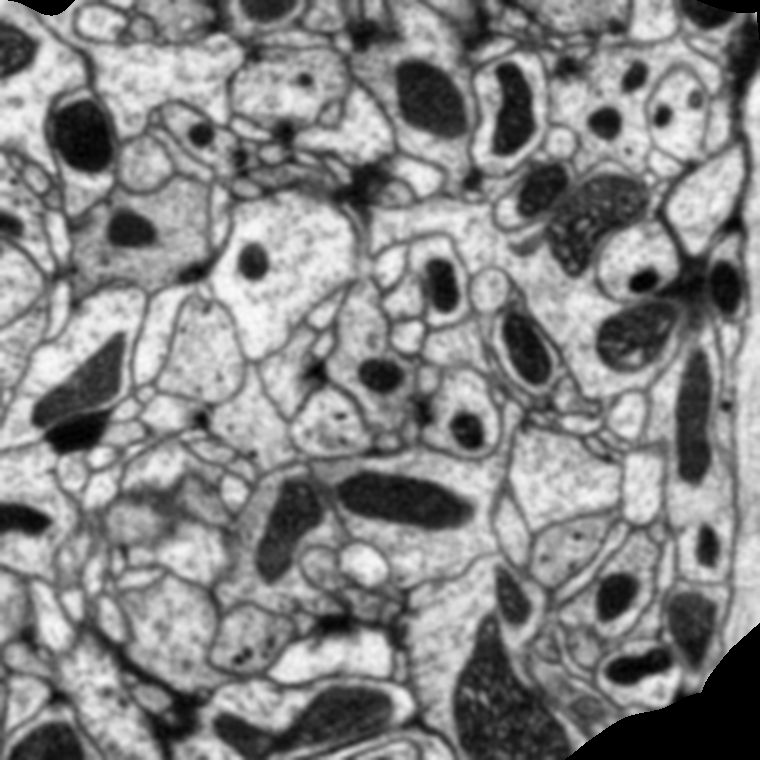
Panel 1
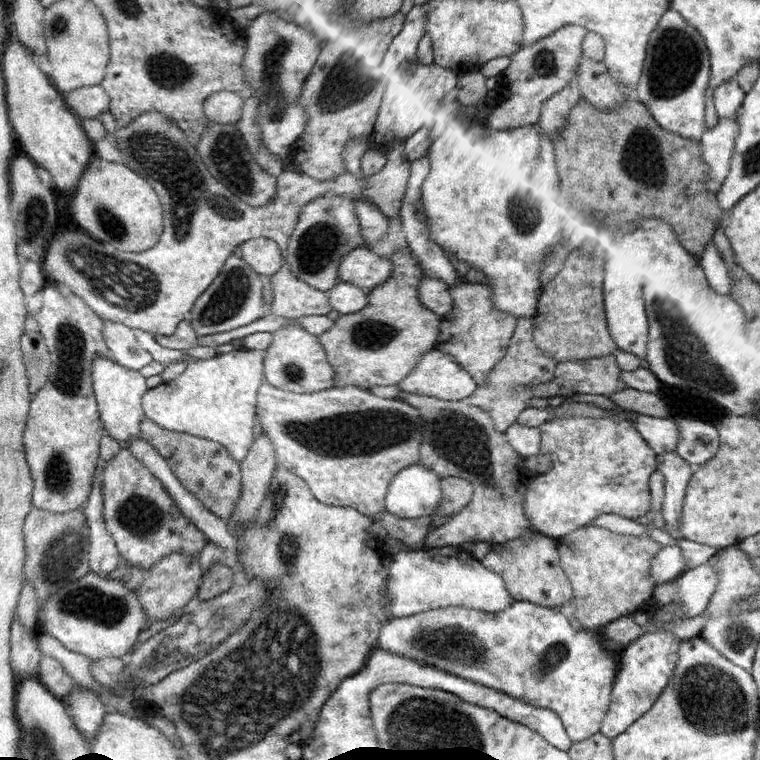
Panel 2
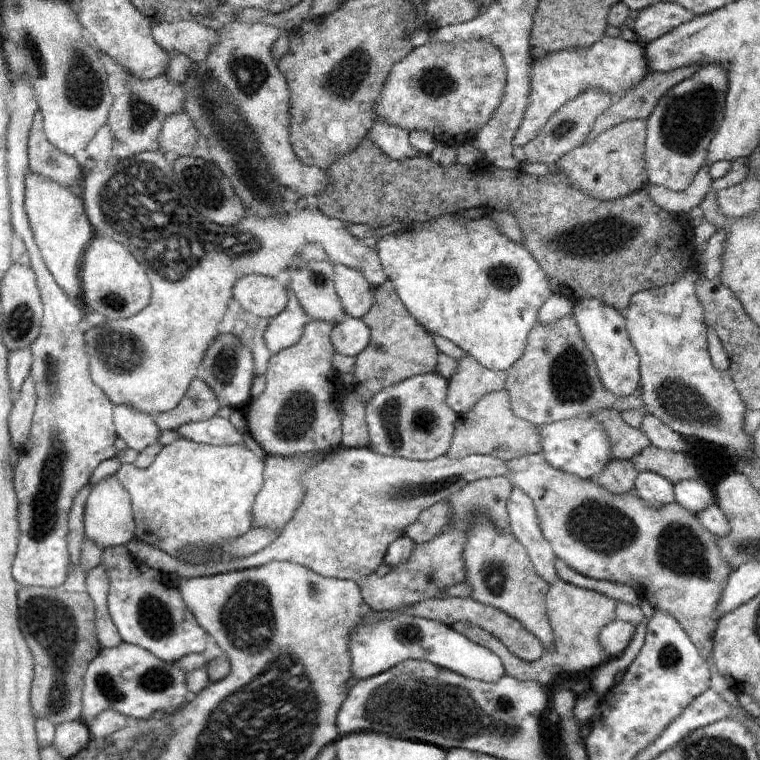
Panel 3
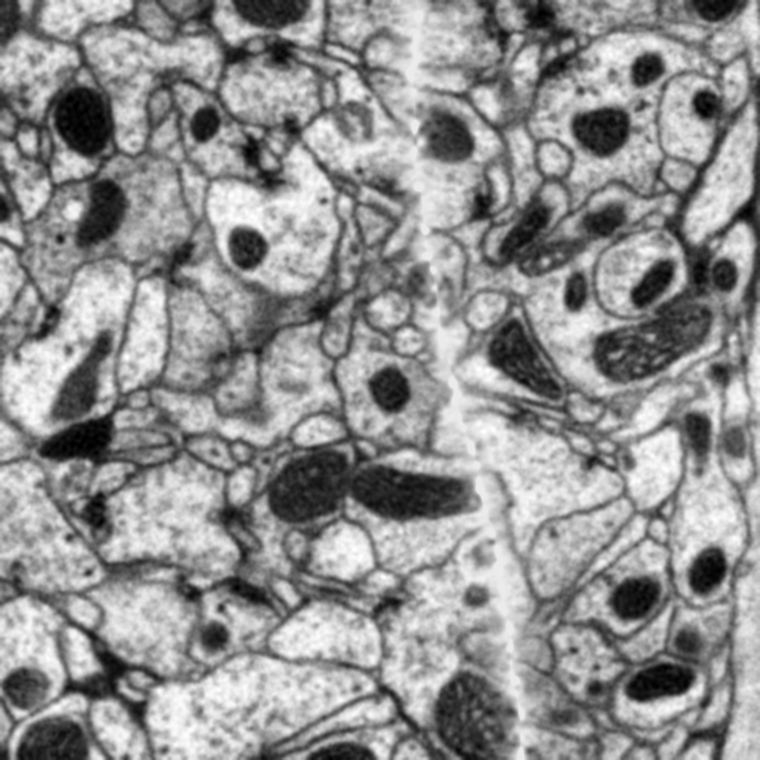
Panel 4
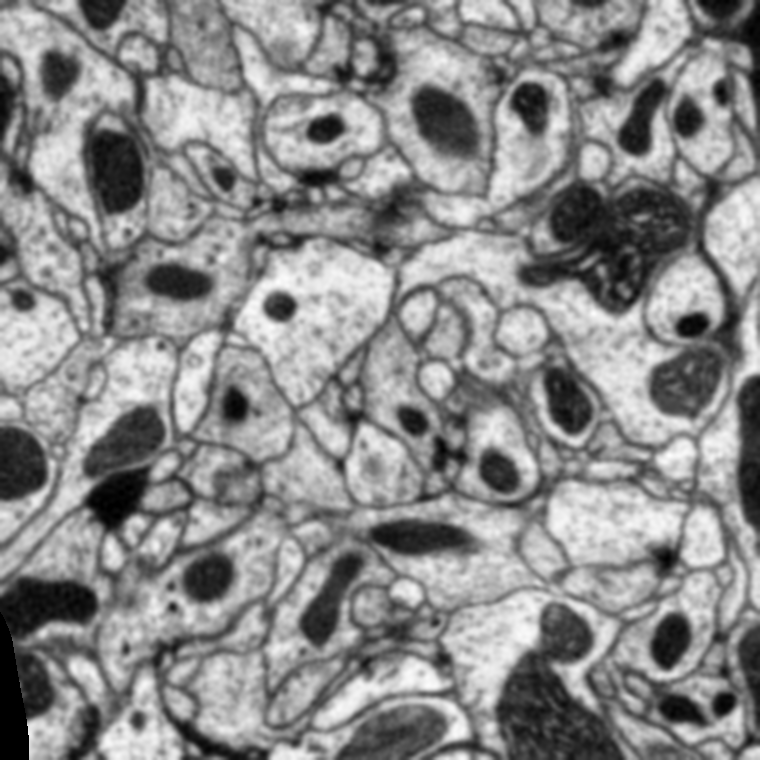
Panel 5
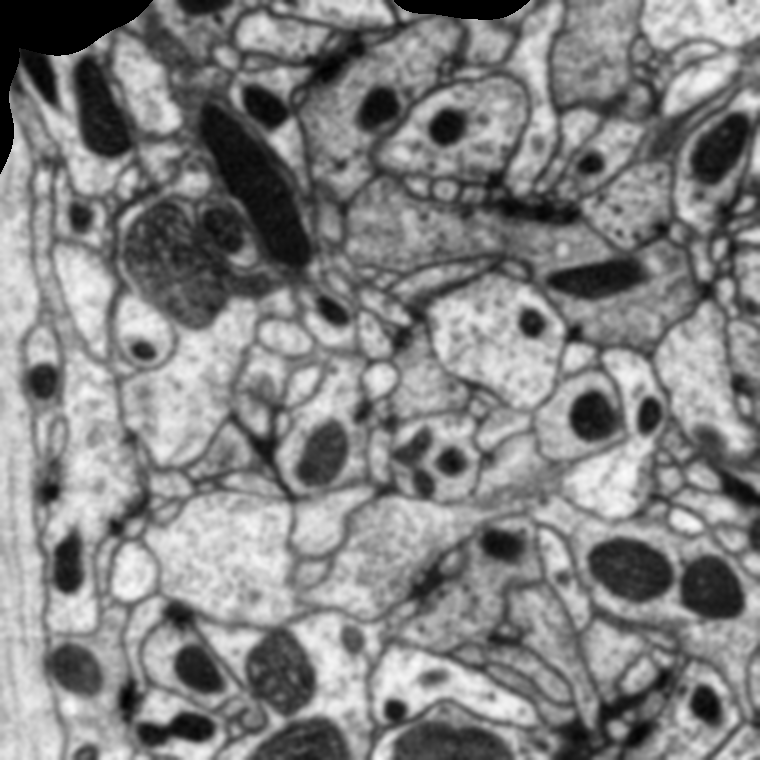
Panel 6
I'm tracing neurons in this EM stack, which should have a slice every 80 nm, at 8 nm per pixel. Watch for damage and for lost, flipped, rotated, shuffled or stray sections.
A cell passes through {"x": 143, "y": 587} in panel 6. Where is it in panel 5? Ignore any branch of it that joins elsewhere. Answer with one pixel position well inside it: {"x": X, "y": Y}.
{"x": 702, "y": 545}

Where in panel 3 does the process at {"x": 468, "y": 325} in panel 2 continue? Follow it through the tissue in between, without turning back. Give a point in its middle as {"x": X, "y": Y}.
{"x": 472, "y": 382}

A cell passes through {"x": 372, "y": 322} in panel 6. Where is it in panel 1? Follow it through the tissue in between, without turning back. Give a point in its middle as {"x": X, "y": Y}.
{"x": 390, "y": 264}

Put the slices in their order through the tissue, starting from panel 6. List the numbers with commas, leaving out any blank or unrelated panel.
6, 3, 5, 1, 2, 4

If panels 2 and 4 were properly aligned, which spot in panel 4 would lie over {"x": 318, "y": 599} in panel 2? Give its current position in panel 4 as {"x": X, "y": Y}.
{"x": 442, "y": 654}

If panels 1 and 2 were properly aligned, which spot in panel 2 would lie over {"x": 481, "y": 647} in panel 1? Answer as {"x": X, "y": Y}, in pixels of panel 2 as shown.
{"x": 292, "y": 585}

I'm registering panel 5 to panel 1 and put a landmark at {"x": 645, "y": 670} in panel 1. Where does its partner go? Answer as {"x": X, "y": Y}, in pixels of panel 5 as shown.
{"x": 713, "y": 708}

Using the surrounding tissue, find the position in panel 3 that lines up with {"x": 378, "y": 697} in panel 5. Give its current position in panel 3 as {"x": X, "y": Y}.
{"x": 437, "y": 659}

